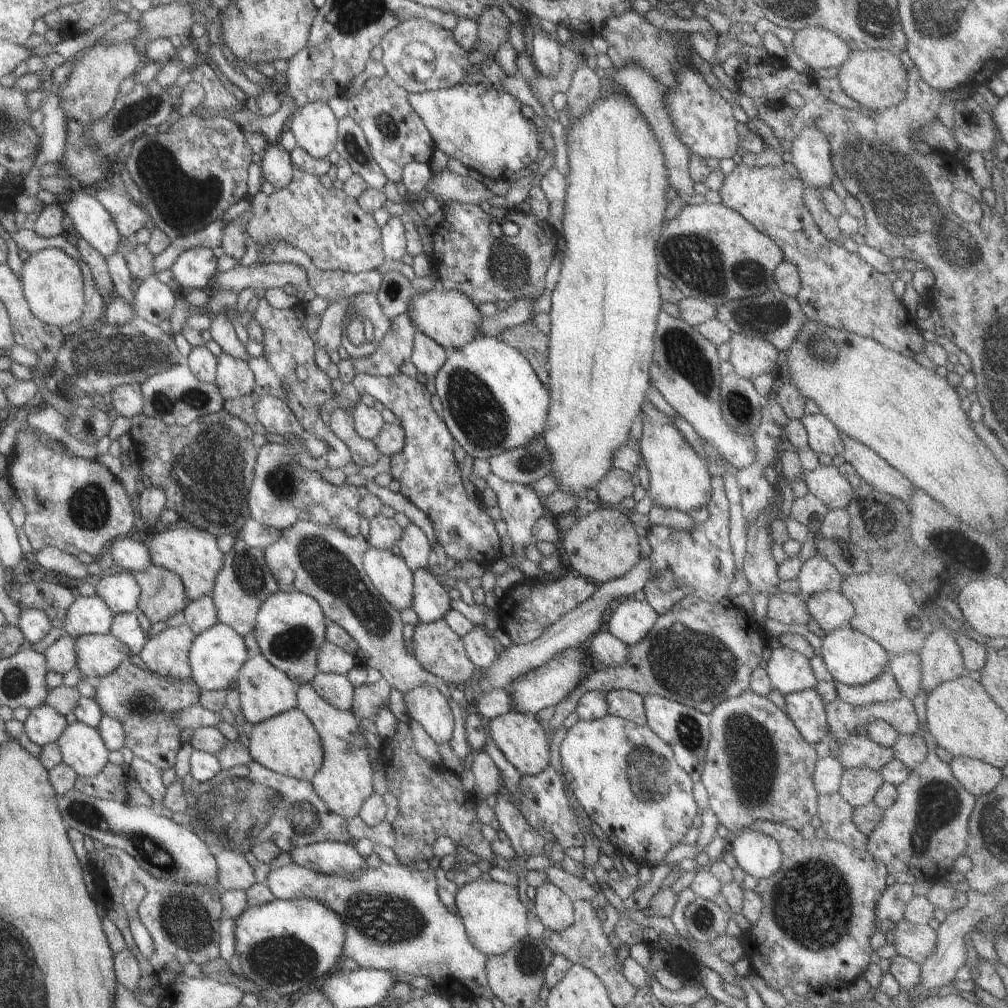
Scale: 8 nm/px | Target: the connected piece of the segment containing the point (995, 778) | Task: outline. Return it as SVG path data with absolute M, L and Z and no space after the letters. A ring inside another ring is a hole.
M964 756L953 757L948 765L953 778L974 797L991 792L1003 777L997 767Z

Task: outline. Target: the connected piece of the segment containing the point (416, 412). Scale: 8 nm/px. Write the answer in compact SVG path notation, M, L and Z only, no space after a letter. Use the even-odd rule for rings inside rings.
M403 373L384 377L383 375L356 374L350 383L361 395L367 394L384 408L390 410L404 430L404 445L398 453L390 456L390 476L401 484L401 494L411 500L430 520L436 538L447 559L457 562L478 560L484 566L502 554L499 537L493 529L494 521L483 512L483 503L469 500L461 485L460 468L453 459L454 438L445 423L429 404L431 394L425 385Z

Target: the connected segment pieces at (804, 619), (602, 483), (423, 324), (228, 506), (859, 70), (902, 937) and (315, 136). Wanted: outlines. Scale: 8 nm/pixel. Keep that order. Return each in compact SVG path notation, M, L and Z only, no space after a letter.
M777 592L768 597L766 605L766 618L777 620L789 626L789 624L806 624L810 620L810 614L805 606L805 597L799 593Z
M615 467L609 469L604 477L594 486L599 503L615 506L625 497L631 496L634 489L630 474Z
M436 287L425 294L415 293L409 300L406 312L408 318L426 337L434 340L448 354L461 348L461 345L467 344L471 339L478 336L478 324L481 315L475 306L475 303L462 292L455 289L446 291L443 288Z
M222 408L209 415L200 416L184 427L160 423L142 412L132 416L129 421L130 428L126 436L129 436L128 443L137 456L136 466L141 470L147 485L163 490L166 508L175 510L179 517L189 520L193 527L207 531L215 537L222 534L235 536L242 522L249 518L245 500L258 451L251 443L251 429L247 424L229 415Z
M881 49L851 51L837 68L837 80L841 90L865 109L886 109L897 104L906 91L908 70L905 70L899 57Z
M899 919L892 928L893 945L898 955L919 964L935 946L937 937L935 929L924 924L911 924Z
M321 101L304 104L286 120L296 146L311 158L327 158L336 143L337 119Z

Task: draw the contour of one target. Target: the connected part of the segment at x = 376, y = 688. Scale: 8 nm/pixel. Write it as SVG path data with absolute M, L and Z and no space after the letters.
M383 679L372 683L362 683L352 692L351 711L355 718L368 718L373 722L377 712L387 708L390 686Z

